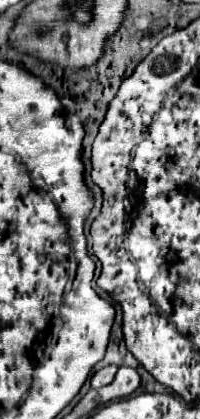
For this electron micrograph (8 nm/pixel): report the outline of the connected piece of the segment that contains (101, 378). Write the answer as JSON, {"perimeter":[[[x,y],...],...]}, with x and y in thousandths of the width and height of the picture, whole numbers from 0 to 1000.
{"perimeter":[[[520,874],[520,878],[500,878],[490,888],[470,888],[470,897],[460,897],[460,907],[450,907],[460,926],[500,926],[500,921],[550,916],[550,912],[570,907],[580,888],[590,888],[590,874]]]}

